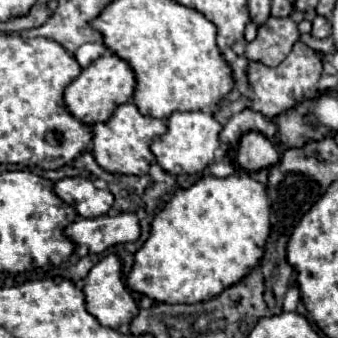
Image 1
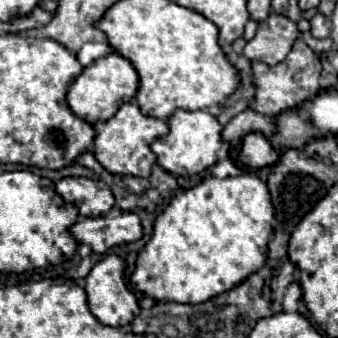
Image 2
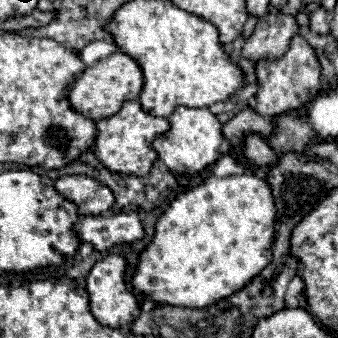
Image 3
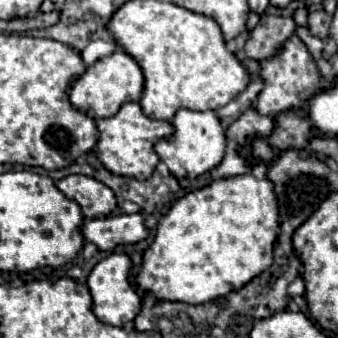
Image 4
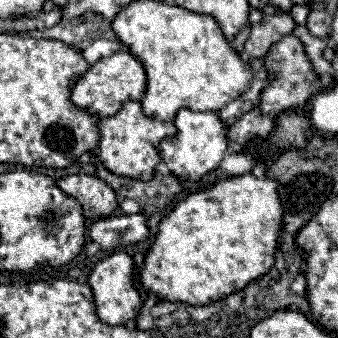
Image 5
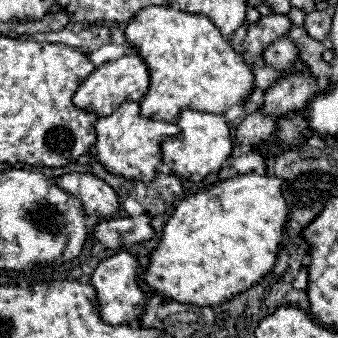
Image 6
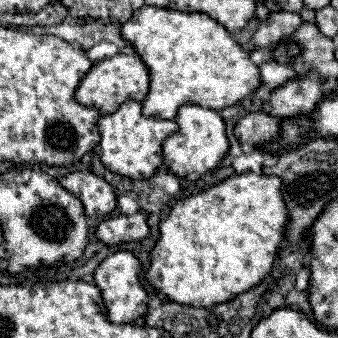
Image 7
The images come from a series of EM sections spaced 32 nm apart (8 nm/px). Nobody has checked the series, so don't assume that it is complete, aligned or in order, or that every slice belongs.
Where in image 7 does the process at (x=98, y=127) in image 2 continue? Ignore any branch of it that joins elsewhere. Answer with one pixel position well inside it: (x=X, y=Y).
(x=131, y=145)

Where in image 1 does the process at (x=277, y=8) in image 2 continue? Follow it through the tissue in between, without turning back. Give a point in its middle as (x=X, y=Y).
(x=282, y=8)

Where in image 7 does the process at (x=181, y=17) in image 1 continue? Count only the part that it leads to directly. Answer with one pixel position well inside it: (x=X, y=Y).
(x=192, y=61)

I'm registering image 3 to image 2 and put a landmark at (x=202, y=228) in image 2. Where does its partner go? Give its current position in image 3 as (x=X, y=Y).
(x=204, y=229)

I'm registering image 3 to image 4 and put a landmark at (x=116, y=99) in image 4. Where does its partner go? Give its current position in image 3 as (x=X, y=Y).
(x=118, y=98)

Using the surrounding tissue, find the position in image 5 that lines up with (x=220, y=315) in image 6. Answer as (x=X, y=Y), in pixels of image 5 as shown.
(x=212, y=315)

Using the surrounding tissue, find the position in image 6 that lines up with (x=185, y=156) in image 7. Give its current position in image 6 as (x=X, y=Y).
(x=189, y=159)

